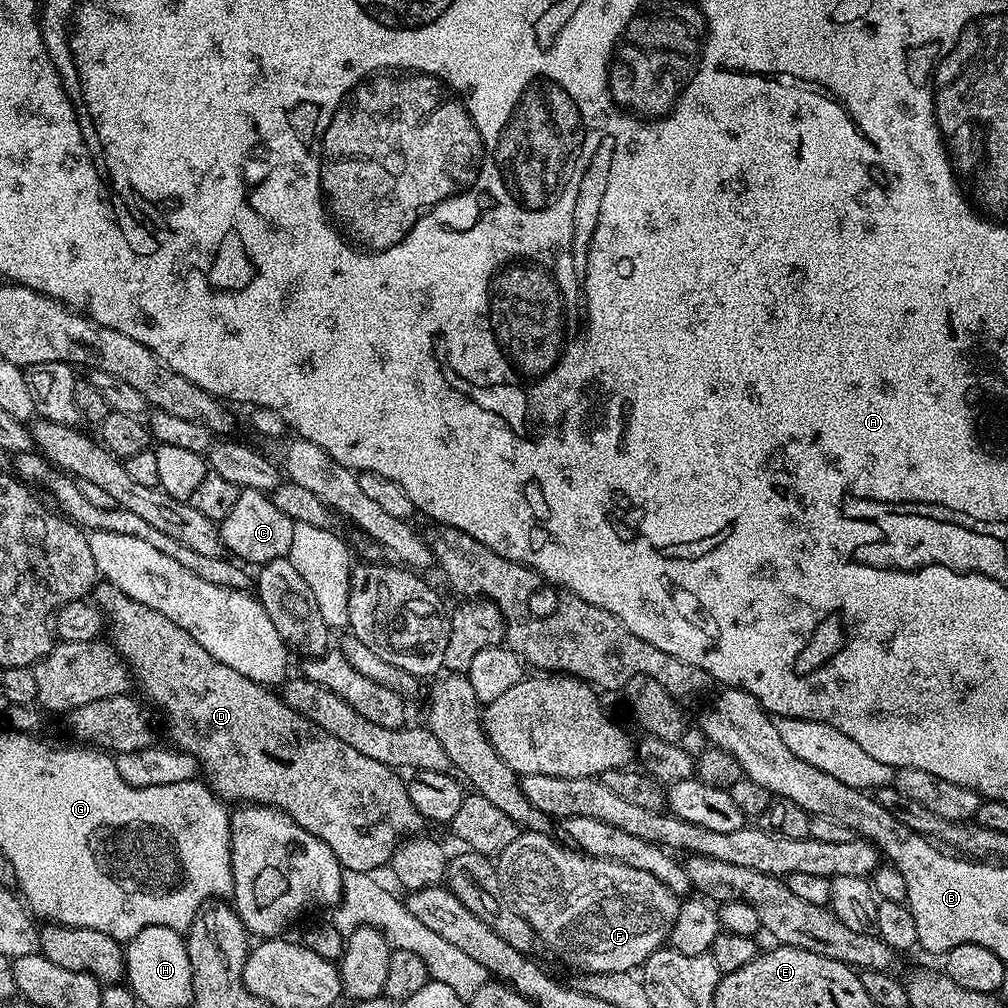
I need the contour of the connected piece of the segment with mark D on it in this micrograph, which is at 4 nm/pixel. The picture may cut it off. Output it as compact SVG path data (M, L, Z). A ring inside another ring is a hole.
M107 582L97 583L94 589L94 604L100 609L106 621L106 636L110 644L115 648L116 653L124 659L128 665L129 672L132 673L135 683L140 684L139 695L147 701L153 709L160 708L160 712L164 715L164 720L168 723L168 736L173 745L181 752L188 752L200 764L203 775L206 777L206 783L221 800L231 802L231 800L240 800L244 804L263 804L279 808L290 818L294 818L294 822L298 822L298 826L302 826L310 834L314 834L322 842L326 842L326 846L330 846L330 850L334 850L334 854L338 858L341 868L350 872L367 872L375 873L375 868L380 868L389 863L394 853L396 853L396 845L401 843L405 834L416 834L421 831L422 818L418 814L418 810L414 810L414 806L410 802L410 794L408 793L408 785L402 779L399 780L397 773L385 766L382 762L374 762L374 758L366 758L366 754L362 754L358 750L354 750L354 746L346 746L346 742L342 742L342 738L334 738L334 734L330 734L326 730L322 730L322 726L318 726L314 722L310 722L310 718L306 718L298 712L296 708L292 708L284 701L283 695L277 694L271 687L264 687L261 684L255 684L250 678L243 677L237 671L232 670L229 666L223 665L222 662L216 661L210 654L206 652L186 632L182 627L175 625L174 622L166 618L165 614L160 614L156 610L152 610L149 606L144 606L138 601L131 600L126 593Z

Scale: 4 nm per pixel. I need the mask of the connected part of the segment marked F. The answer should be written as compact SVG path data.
M521 831L498 857L500 884L516 909L536 931L537 941L545 944L558 959L584 974L594 972L632 972L650 954L665 947L680 913L681 901L654 874L634 870L617 860L594 856L571 847L563 848L543 832Z

